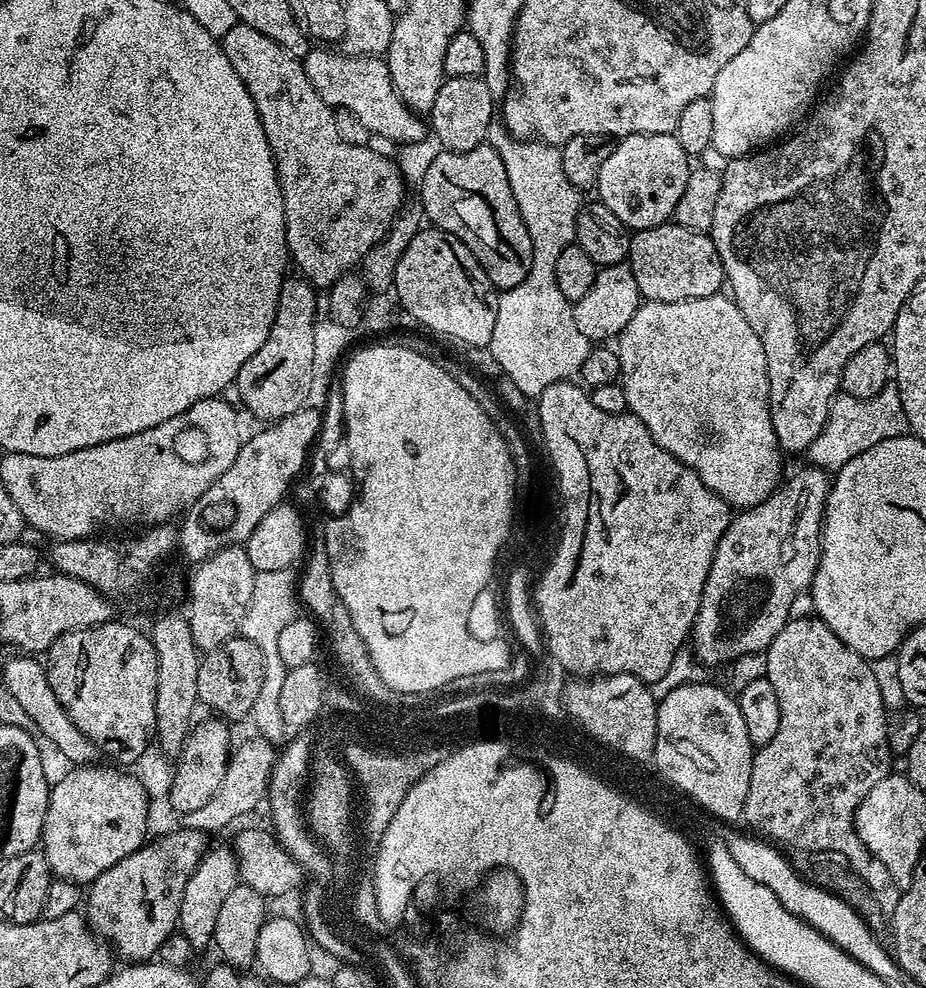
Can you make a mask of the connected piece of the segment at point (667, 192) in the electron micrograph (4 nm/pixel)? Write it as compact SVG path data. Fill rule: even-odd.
M633 134L623 137L613 147L610 158L602 162L595 191L600 192L599 203L614 210L614 214L618 214L618 218L629 230L653 228L659 224L667 224L673 219L678 198L682 198L682 190L686 190L689 171L690 158L682 150L675 134Z

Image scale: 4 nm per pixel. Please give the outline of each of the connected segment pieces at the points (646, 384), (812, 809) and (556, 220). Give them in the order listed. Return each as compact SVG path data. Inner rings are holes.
M717 294L715 296L707 296L706 298L690 298L689 300L683 300L682 302L658 302L657 300L644 300L641 303L639 310L634 314L634 318L630 318L630 322L626 322L626 326L620 331L618 339L614 344L616 353L618 354L618 362L620 363L620 379L618 381L621 390L626 394L626 402L628 403L627 411L631 415L637 416L642 422L642 426L646 426L646 430L650 432L650 438L654 438L654 442L658 442L658 446L662 446L662 450L666 450L678 462L682 462L690 470L694 470L694 474L698 474L698 478L702 480L706 487L710 489L714 494L718 494L718 498L722 498L733 509L743 510L745 508L753 508L758 506L771 492L776 491L782 483L782 475L780 471L783 470L784 464L782 459L782 453L780 450L780 443L778 438L774 434L774 426L770 422L770 410L768 409L768 371L766 370L766 350L762 350L762 342L758 342L758 334L754 334L754 329L750 327L750 322L746 322L746 318L742 318L742 310L738 310L735 300L729 298L724 294Z
M800 614L789 619L788 623L782 626L782 630L778 630L774 642L770 642L770 646L766 649L767 656L768 669L766 669L766 675L770 686L774 686L774 690L778 693L778 707L782 709L782 718L778 725L778 734L774 734L774 738L766 746L755 749L752 769L750 770L750 790L746 794L746 802L744 803L743 823L748 823L753 828L749 829L757 837L763 838L779 848L788 857L788 863L805 880L810 881L811 884L816 884L819 888L825 888L828 892L833 892L836 896L843 897L867 922L871 932L887 933L892 926L894 910L898 910L898 898L902 890L894 882L890 870L886 870L884 863L878 858L874 858L874 854L870 854L870 850L866 850L862 838L858 838L856 833L858 806L866 798L866 794L870 794L870 790L874 790L874 786L878 786L878 782L882 782L882 778L889 776L891 768L888 767L894 762L894 755L888 748L890 716L882 702L882 693L878 690L878 682L874 679L871 663L863 660L854 650L850 650L850 646L846 646L846 642L842 642L842 638L838 638L838 634L834 634L834 630L830 630L830 626L826 626L823 620L812 614Z
M493 122L488 128L487 143L498 150L502 166L506 166L506 178L510 178L514 202L518 202L522 222L526 222L526 230L532 243L530 274L526 274L526 278L522 278L518 286L505 288L498 295L498 318L494 318L494 334L490 349L499 371L514 382L515 386L522 390L522 394L529 398L539 398L542 390L546 390L546 386L554 386L559 380L575 377L582 362L586 362L586 354L590 347L590 341L582 334L578 334L578 326L574 326L573 301L568 300L566 294L562 294L562 290L558 290L558 278L554 278L554 266L558 263L558 257L576 238L576 219L582 207L581 193L570 182L570 178L566 178L566 170L562 170L562 158L557 145L521 142L500 122Z

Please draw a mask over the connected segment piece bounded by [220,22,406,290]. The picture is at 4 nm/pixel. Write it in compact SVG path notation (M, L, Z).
M238 22L233 26L232 30L228 30L222 37L220 45L226 54L226 58L230 58L230 66L234 66L238 78L242 78L250 98L254 98L254 106L258 110L258 118L262 122L262 130L266 130L266 142L270 142L272 156L276 159L276 173L280 179L282 202L284 203L284 213L286 214L286 242L288 243L288 255L291 263L295 267L296 264L300 267L298 269L299 275L307 280L309 284L317 289L327 290L333 284L337 284L344 276L349 275L355 269L352 267L355 264L357 267L364 257L368 255L368 251L392 229L392 224L396 221L396 217L400 215L406 204L406 201L404 201L404 176L400 173L399 166L390 157L383 156L380 152L375 152L372 146L350 146L350 142L345 142L342 139L338 134L338 130L334 130L334 110L326 102L322 102L322 98L318 98L318 90L314 90L314 86L310 86L310 78L304 73L303 63L286 50L282 50L282 46L278 46L278 42L270 42L270 38L266 38L266 34L258 34L258 30Z

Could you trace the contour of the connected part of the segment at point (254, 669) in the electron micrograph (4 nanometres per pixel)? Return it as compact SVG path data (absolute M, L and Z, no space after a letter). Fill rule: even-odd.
M235 635L222 646L212 652L203 653L198 666L198 698L203 707L208 707L209 713L223 718L225 721L240 720L251 717L254 701L258 699L258 690L262 690L264 677L264 659L262 650L254 646L242 635Z

